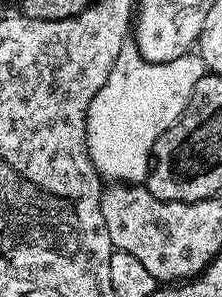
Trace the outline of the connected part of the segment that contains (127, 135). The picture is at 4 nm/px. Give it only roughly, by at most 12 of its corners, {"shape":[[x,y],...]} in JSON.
{"shape":[[124,44],[86,115],[101,178],[147,182],[184,114],[199,52],[150,63]]}

